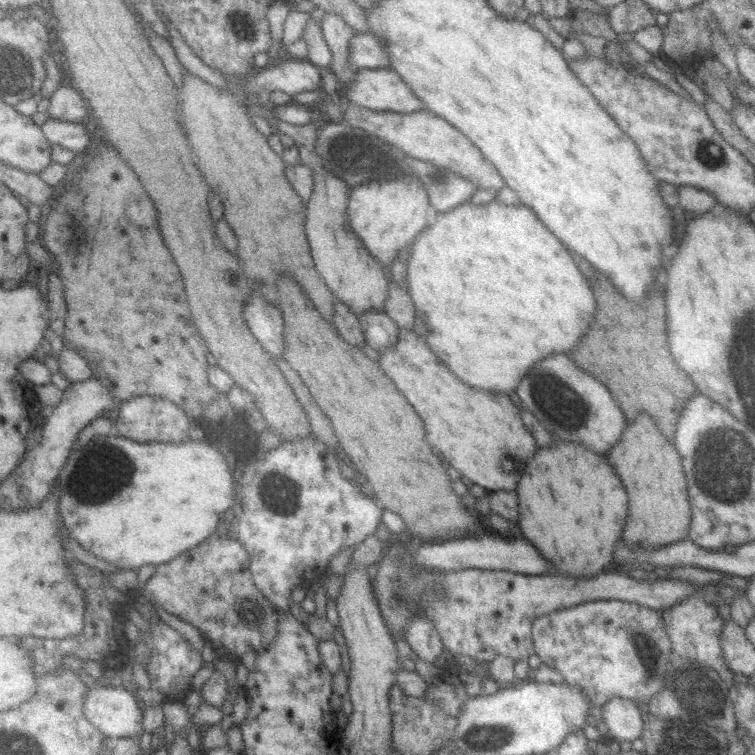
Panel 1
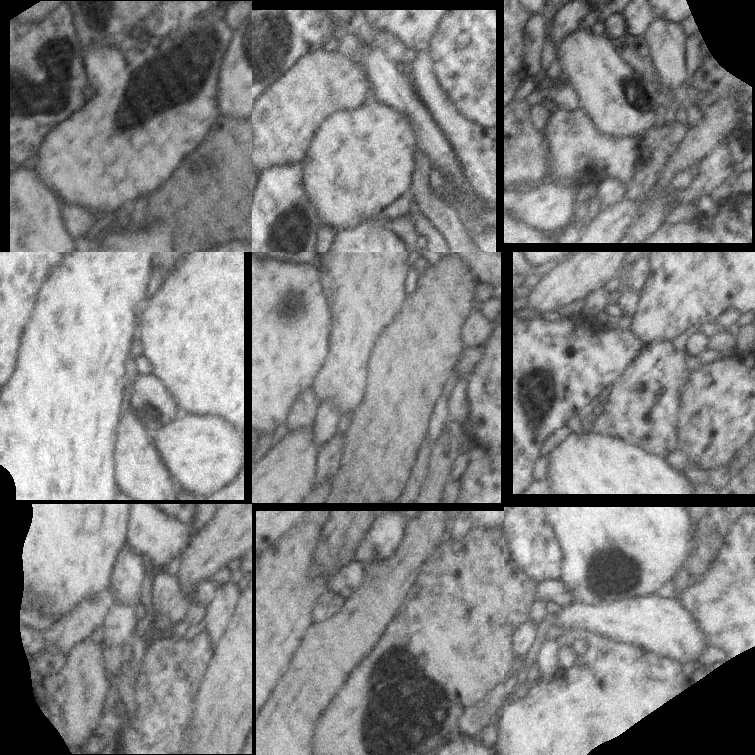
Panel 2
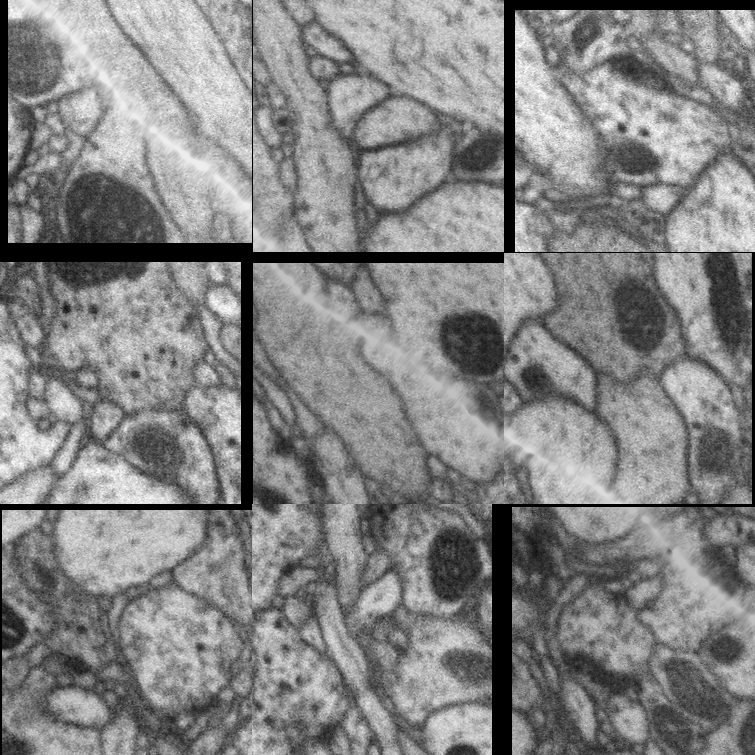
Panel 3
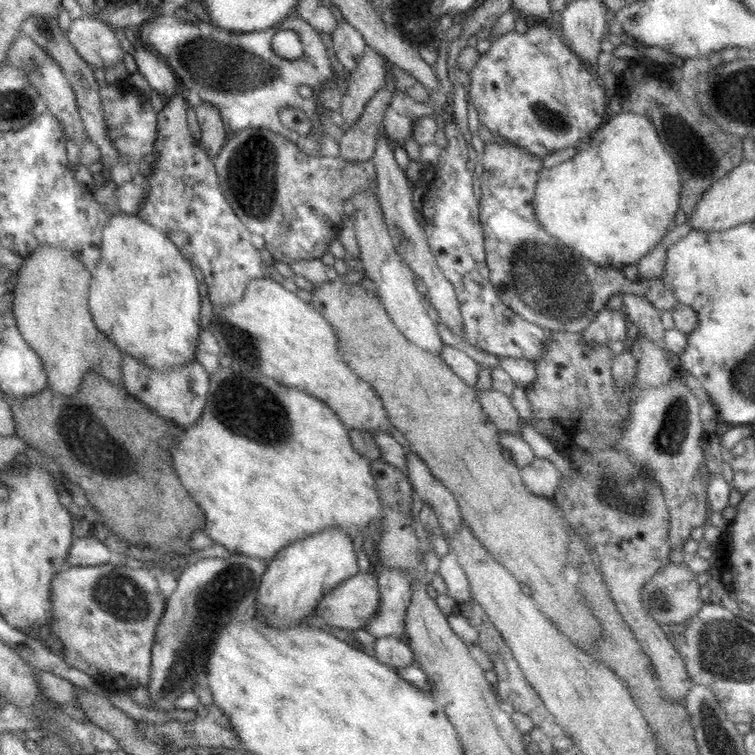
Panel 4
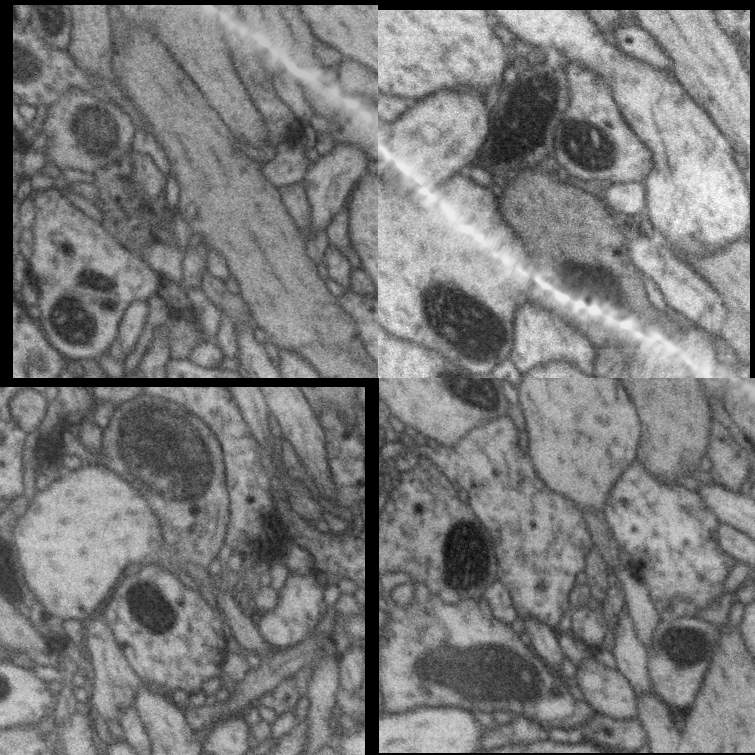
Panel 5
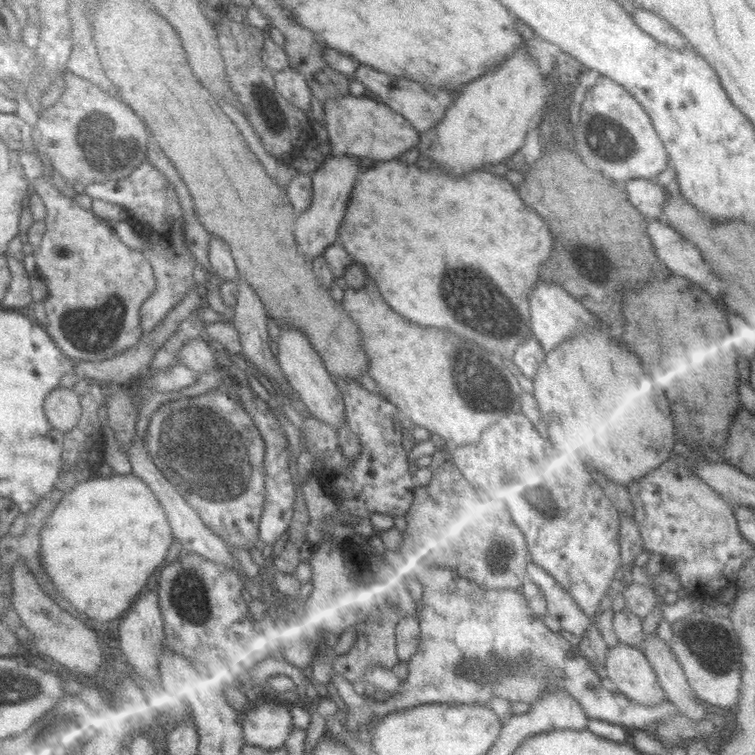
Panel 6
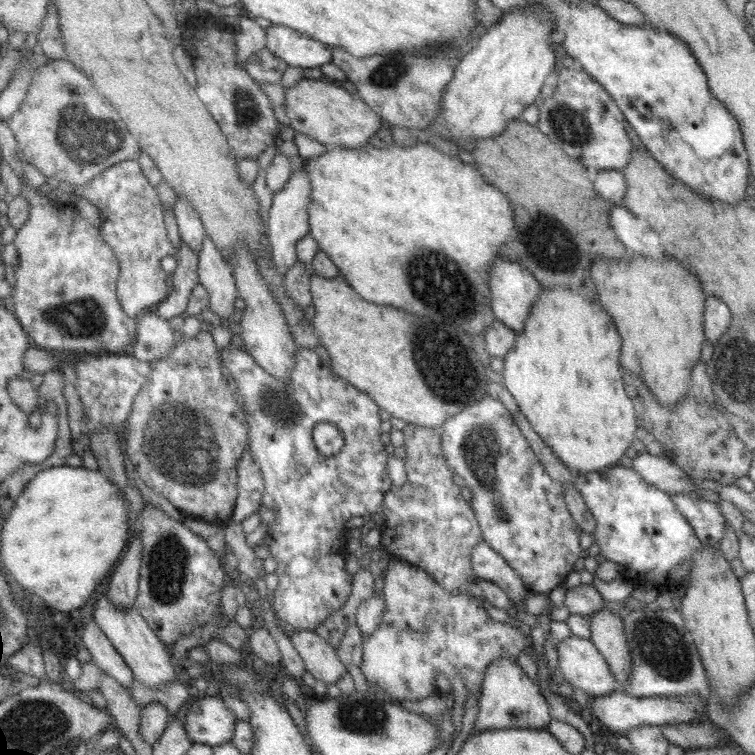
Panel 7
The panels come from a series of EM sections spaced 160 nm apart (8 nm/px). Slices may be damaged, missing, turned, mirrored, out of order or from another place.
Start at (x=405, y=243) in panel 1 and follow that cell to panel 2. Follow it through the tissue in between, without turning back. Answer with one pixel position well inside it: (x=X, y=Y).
(x=204, y=453)

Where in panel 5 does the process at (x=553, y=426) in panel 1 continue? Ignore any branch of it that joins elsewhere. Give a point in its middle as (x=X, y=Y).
(x=538, y=338)

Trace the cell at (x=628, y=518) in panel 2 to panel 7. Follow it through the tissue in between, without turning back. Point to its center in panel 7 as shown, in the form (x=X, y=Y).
(x=70, y=528)

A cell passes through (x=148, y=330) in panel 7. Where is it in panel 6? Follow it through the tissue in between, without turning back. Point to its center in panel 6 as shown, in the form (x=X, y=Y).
(x=198, y=355)

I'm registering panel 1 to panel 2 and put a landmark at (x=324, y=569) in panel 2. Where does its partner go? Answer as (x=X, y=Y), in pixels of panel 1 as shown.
(x=251, y=232)

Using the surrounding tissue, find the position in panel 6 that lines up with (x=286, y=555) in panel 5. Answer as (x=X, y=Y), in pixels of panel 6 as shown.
(x=323, y=553)

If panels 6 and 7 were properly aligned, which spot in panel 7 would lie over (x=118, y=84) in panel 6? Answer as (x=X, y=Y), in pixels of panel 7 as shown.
(x=94, y=72)

